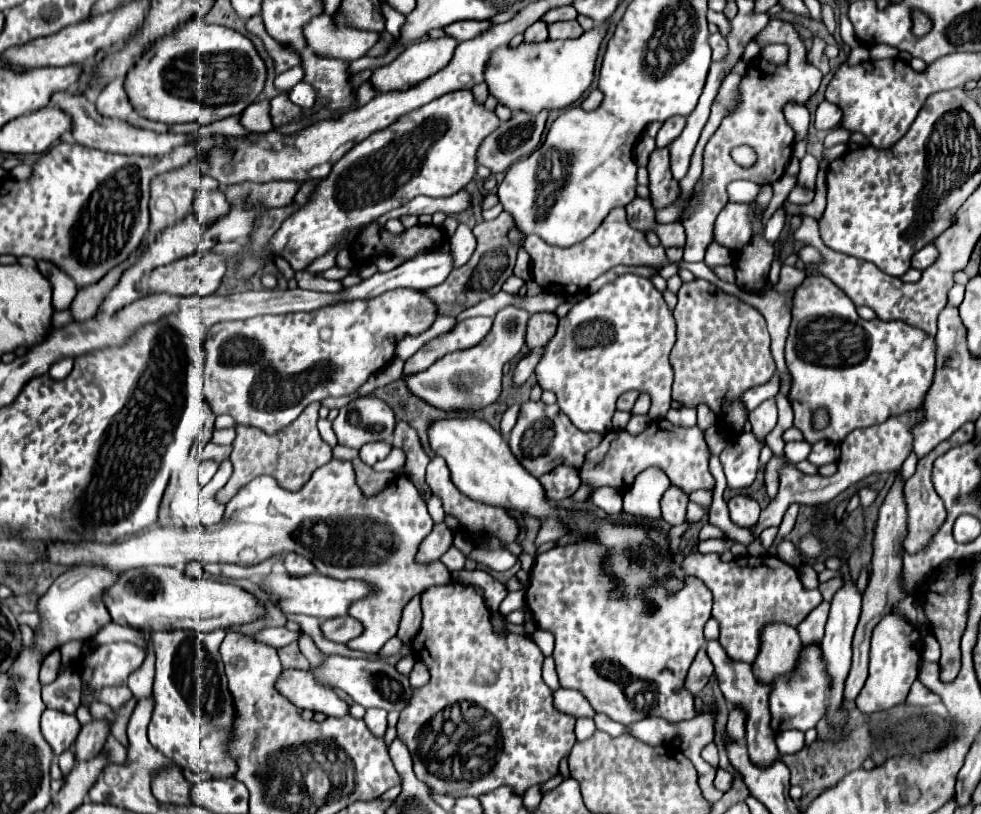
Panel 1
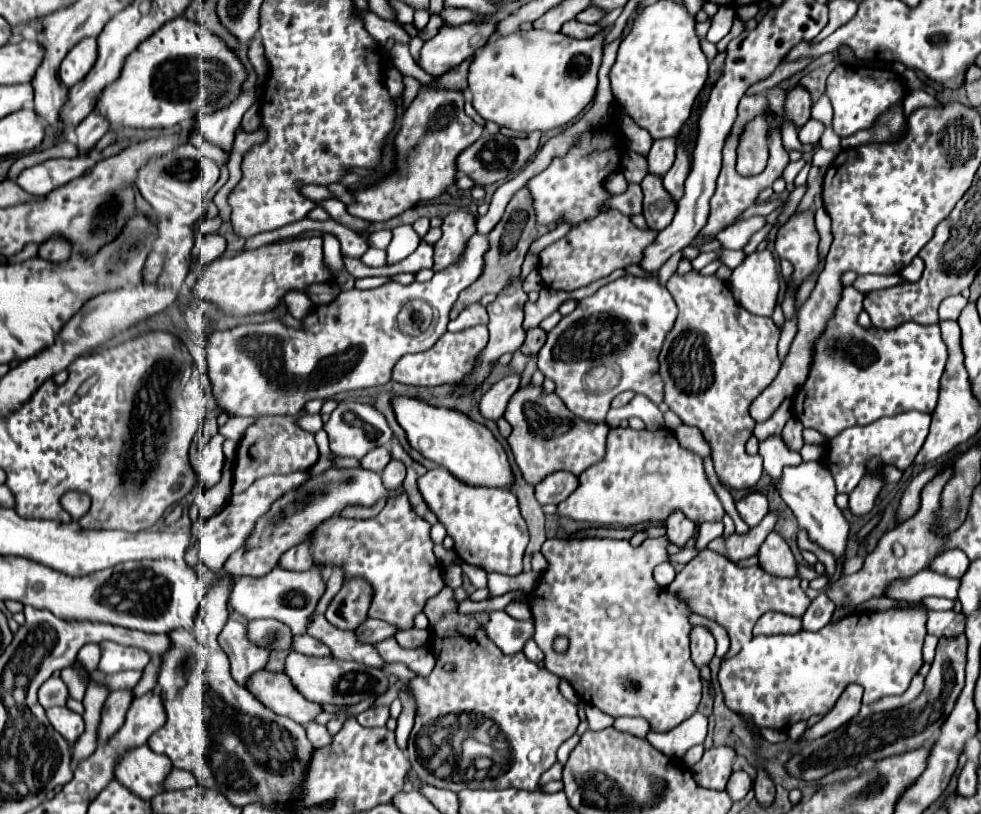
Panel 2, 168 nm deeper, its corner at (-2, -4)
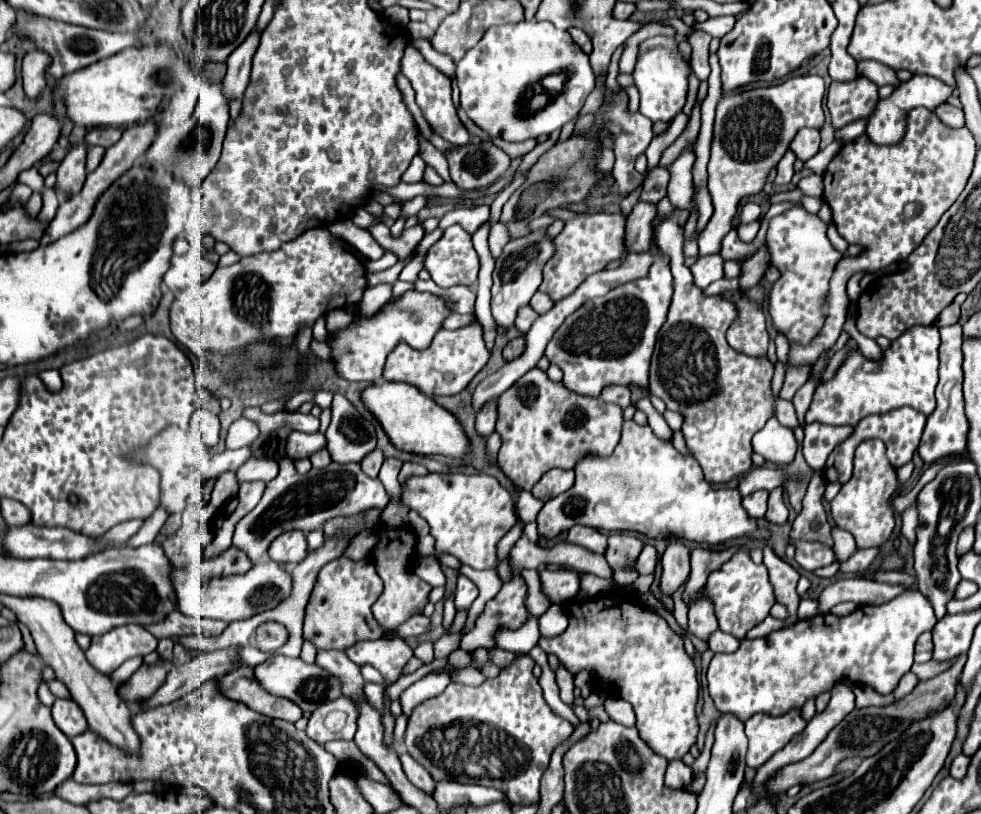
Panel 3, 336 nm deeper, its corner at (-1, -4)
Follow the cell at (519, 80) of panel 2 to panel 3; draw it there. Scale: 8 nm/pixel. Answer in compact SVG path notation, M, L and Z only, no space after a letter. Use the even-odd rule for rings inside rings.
M522 20L516 24L502 24L502 26L488 28L482 40L474 48L470 48L464 54L464 58L458 62L456 84L460 88L462 110L478 128L482 128L492 138L502 138L508 142L522 142L528 138L538 138L542 134L552 134L554 130L560 130L566 122L570 122L582 110L584 100L594 90L594 72L592 72L588 56L578 48L578 44L572 42L568 32L562 32L554 28L554 24L548 24L548 22ZM560 72L566 74L564 90L546 108L542 108L534 116L528 116L526 120L520 120L520 100L522 100L522 94L526 92L526 86L536 84L548 74L560 74Z

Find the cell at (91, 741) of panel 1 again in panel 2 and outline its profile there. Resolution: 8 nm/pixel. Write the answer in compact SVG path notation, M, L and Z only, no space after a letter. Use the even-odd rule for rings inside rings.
M117 690L111 692L103 704L103 712L101 712L101 720L97 726L97 738L99 742L109 740L113 736L113 732L117 732L121 728L121 724L125 722L125 712L131 706L131 690Z

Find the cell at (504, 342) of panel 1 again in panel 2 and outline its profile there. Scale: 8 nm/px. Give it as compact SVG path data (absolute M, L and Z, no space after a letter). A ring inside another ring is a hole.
M515 278L515 282L509 284L509 286L497 296L497 300L487 306L487 312L489 312L489 334L491 334L489 344L487 344L487 346L483 348L483 352L477 356L477 362L475 362L471 374L465 376L465 378L457 384L457 388L451 392L453 398L463 398L463 396L471 394L475 388L479 388L479 386L489 378L493 366L497 364L497 360L499 360L503 354L515 354L515 352L521 348L521 344L523 344L523 340L525 340L525 330L523 330L523 304L525 304L525 302L527 302L527 294L523 292L519 278Z

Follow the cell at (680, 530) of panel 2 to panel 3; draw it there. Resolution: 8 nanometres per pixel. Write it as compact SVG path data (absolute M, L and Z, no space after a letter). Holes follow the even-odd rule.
M672 540L662 556L662 576L660 576L660 592L668 598L676 594L676 590L686 582L690 574L690 552L684 544Z

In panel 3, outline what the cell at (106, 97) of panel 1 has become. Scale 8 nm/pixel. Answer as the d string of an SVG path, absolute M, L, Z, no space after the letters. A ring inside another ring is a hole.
M86 146L72 148L56 172L56 176L58 176L56 188L70 194L70 196L76 196L86 180L84 162L86 162Z

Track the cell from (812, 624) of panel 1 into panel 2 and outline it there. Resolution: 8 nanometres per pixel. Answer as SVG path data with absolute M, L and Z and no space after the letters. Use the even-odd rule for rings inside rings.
M819 594L819 596L811 602L811 606L809 606L807 612L803 614L803 618L801 618L801 620L803 620L803 628L805 628L805 630L813 630L813 632L821 630L823 626L829 624L833 610L835 610L833 600L829 600L829 596L825 596L825 594Z

